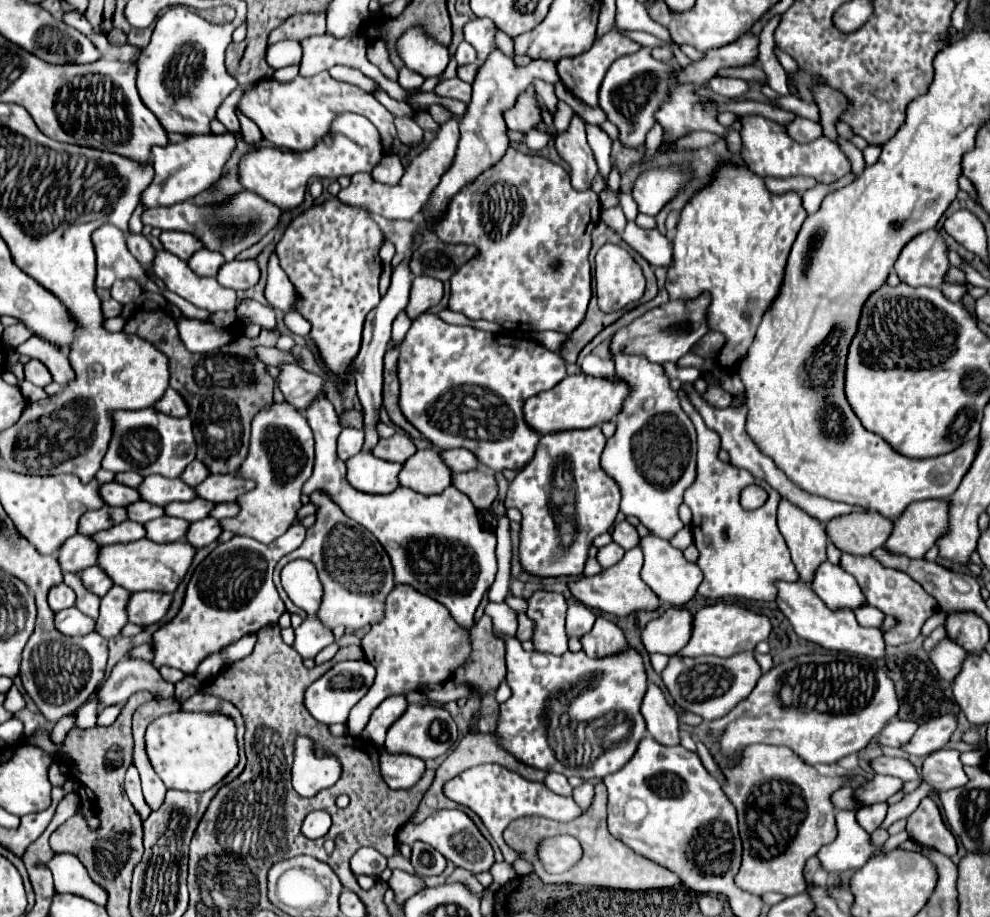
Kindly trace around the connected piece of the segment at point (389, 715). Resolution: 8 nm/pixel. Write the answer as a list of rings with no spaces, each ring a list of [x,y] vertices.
[[[390,696],[386,698],[372,714],[368,726],[366,726],[366,740],[374,742],[376,746],[382,746],[384,744],[384,738],[386,738],[386,732],[388,728],[406,712],[408,708],[408,702],[404,696]]]

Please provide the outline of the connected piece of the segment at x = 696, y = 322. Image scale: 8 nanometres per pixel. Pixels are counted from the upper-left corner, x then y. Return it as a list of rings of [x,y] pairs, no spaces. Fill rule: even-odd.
[[[704,292],[704,296],[694,300],[668,300],[666,304],[660,304],[658,308],[648,310],[644,316],[636,318],[632,324],[616,332],[612,340],[612,354],[624,352],[624,354],[644,354],[650,362],[676,362],[680,356],[684,356],[694,342],[698,342],[706,332],[710,332],[706,324],[706,312],[710,306],[710,294]]]

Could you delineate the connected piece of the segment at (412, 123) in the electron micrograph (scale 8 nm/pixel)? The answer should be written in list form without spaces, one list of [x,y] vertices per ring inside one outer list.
[[[398,116],[396,118],[396,128],[398,128],[398,136],[406,146],[416,148],[422,142],[422,134],[424,130],[418,126],[414,116]]]

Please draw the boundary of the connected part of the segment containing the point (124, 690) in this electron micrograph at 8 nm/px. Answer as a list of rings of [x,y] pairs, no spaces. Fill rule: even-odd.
[[[124,658],[114,666],[110,678],[96,694],[104,708],[110,704],[124,704],[138,690],[148,690],[155,697],[169,698],[174,696],[175,686],[165,681],[150,662]]]

